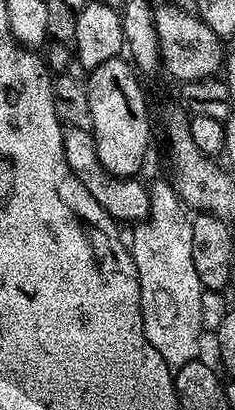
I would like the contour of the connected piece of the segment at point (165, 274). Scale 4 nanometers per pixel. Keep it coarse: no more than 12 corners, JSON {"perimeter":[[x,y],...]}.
{"perimeter":[[171,181],[148,186],[130,238],[146,340],[197,361],[204,287],[192,218]]}

